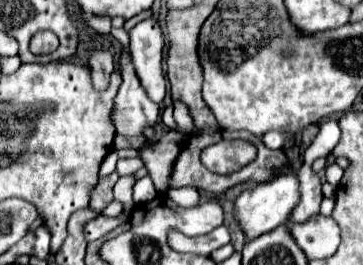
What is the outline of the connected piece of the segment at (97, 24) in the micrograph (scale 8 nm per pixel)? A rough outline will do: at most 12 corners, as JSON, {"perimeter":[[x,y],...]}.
{"perimeter":[[99,16],[89,18],[91,26],[97,34],[107,36],[111,30],[109,18]]}

